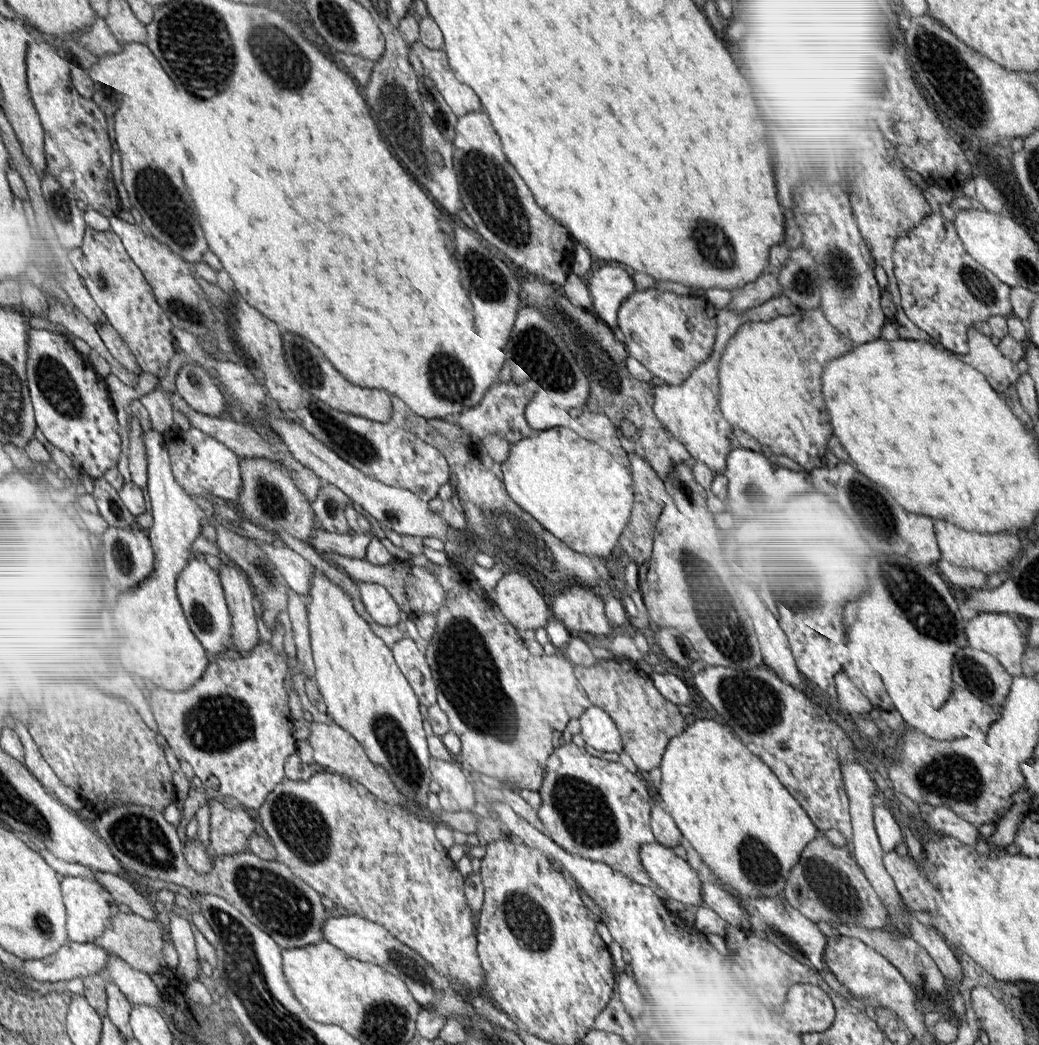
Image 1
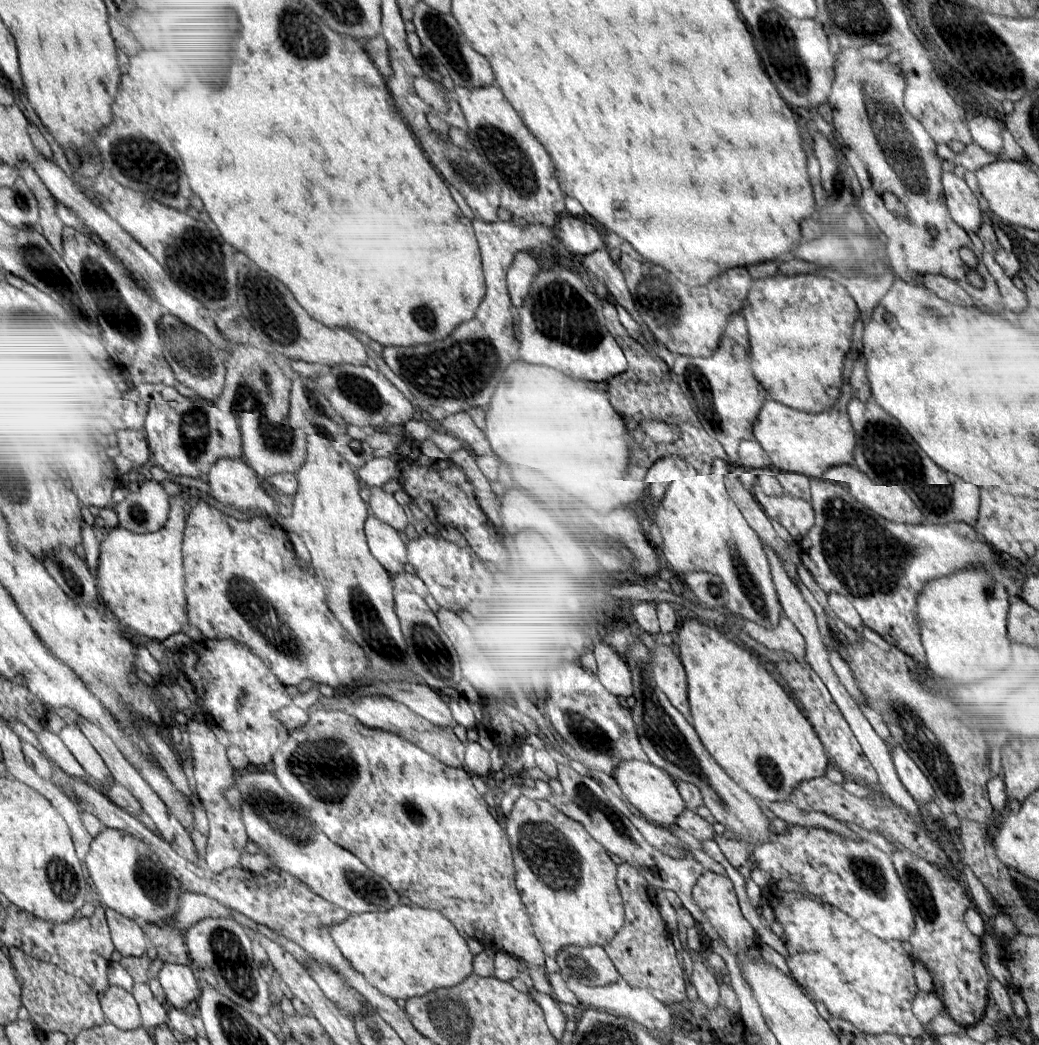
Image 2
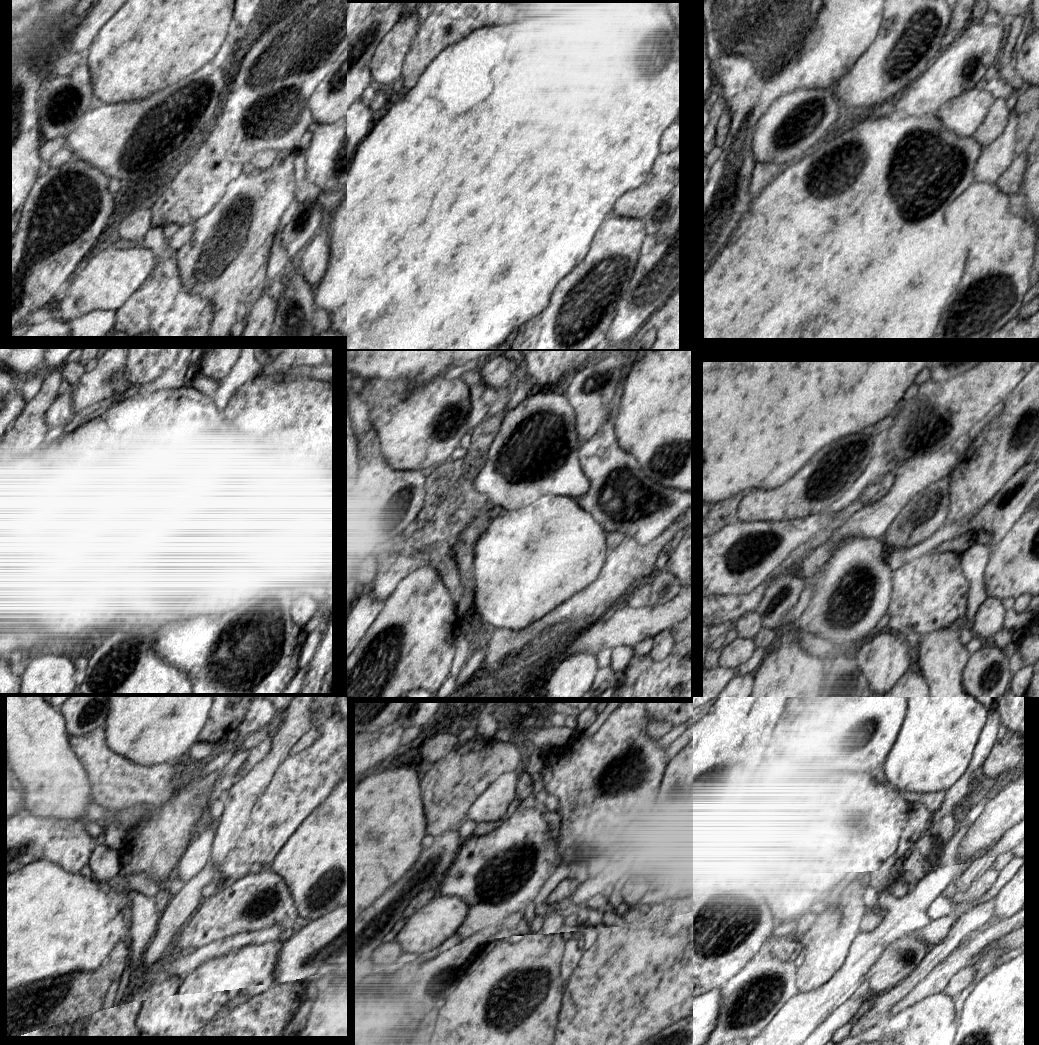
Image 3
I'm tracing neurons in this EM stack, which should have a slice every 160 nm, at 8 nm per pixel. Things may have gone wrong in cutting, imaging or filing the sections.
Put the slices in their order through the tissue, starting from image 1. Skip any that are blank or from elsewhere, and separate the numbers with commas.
1, 3, 2

